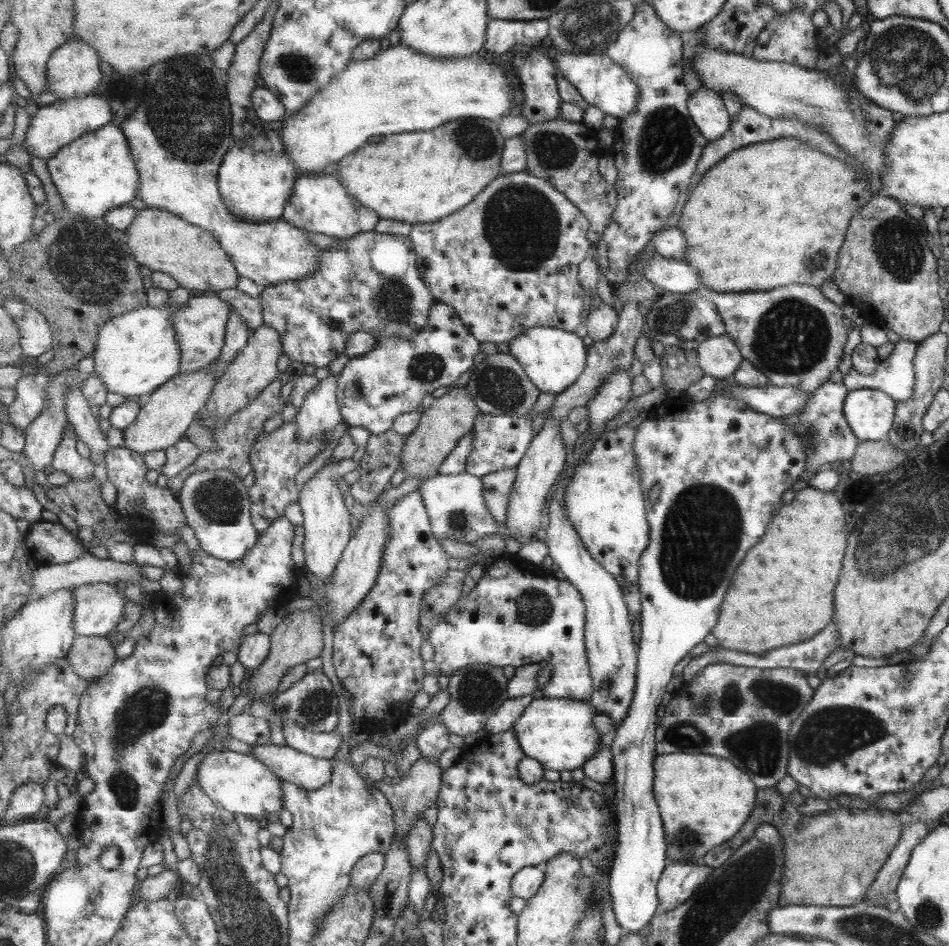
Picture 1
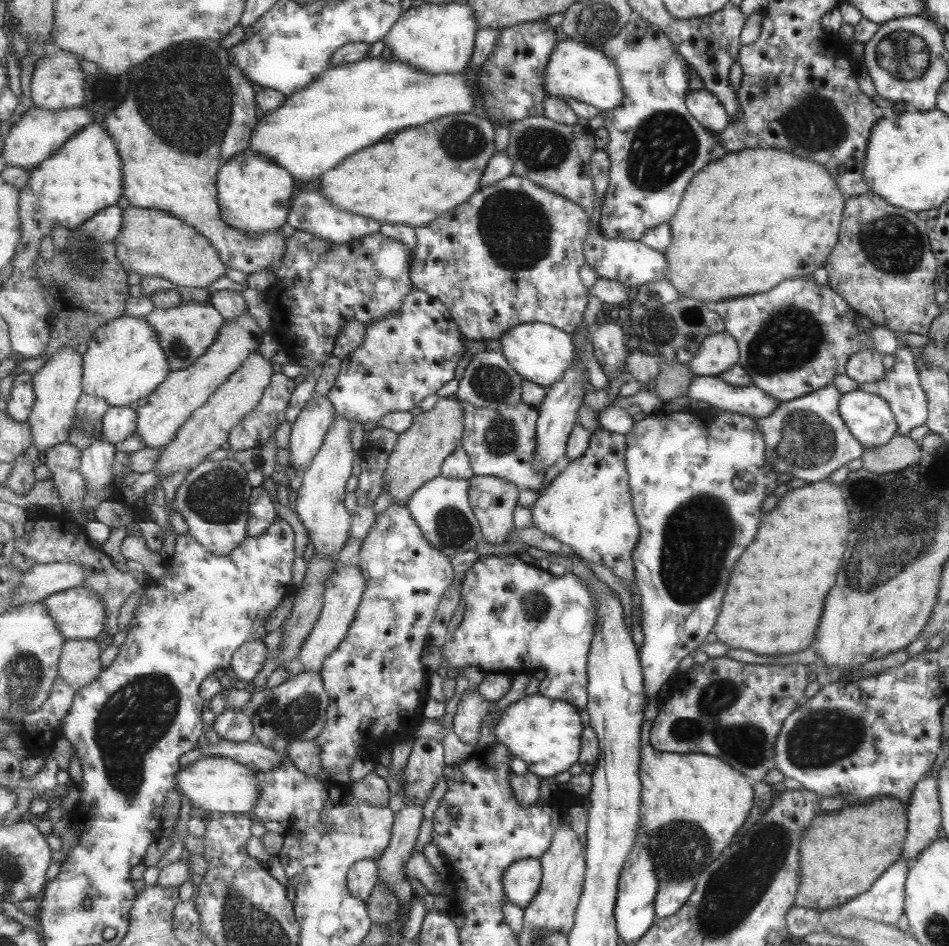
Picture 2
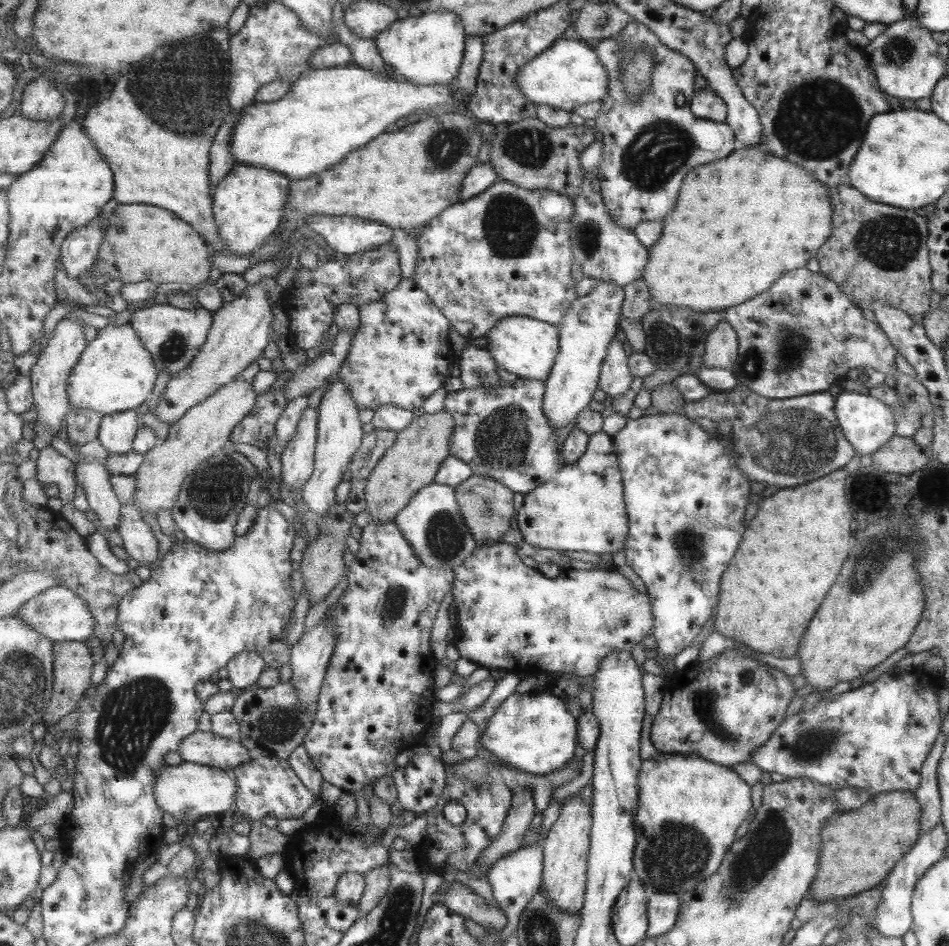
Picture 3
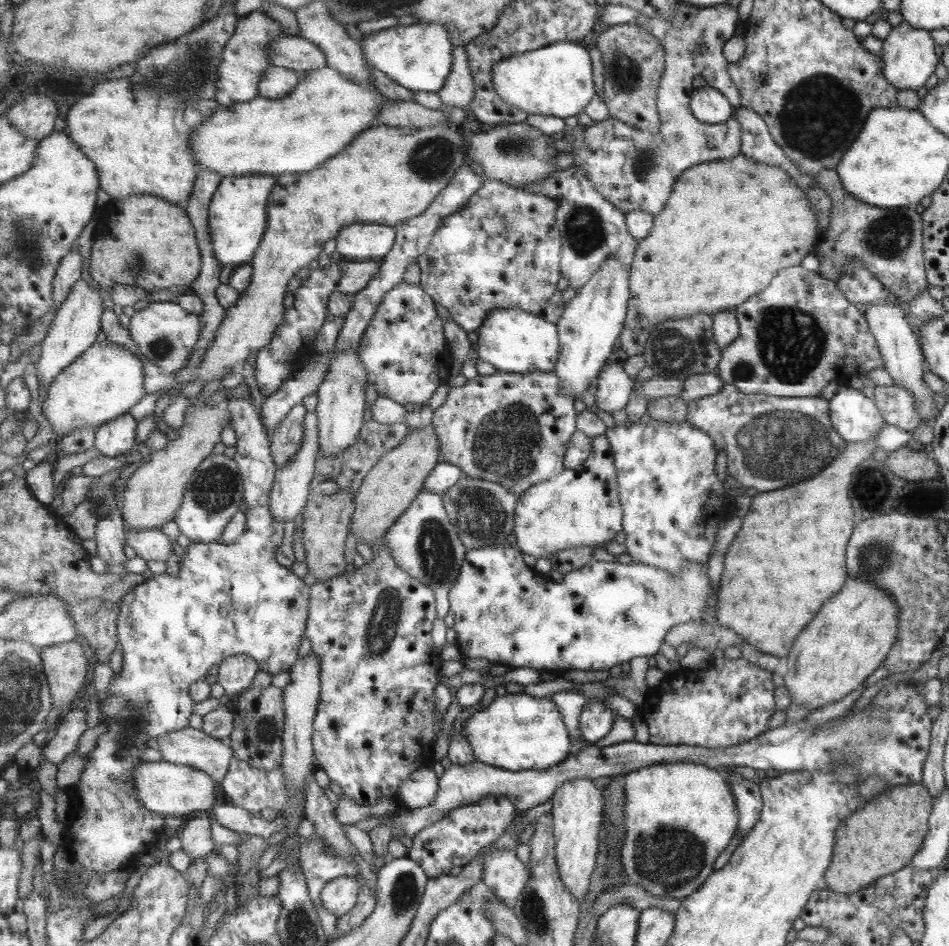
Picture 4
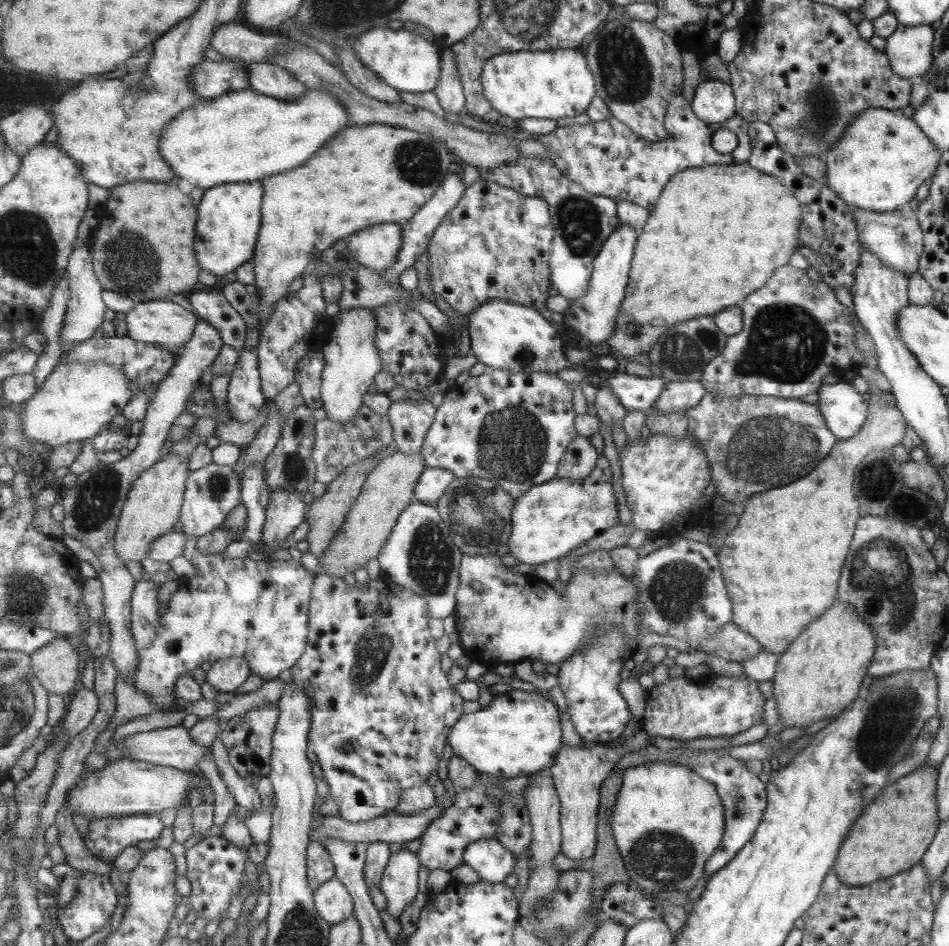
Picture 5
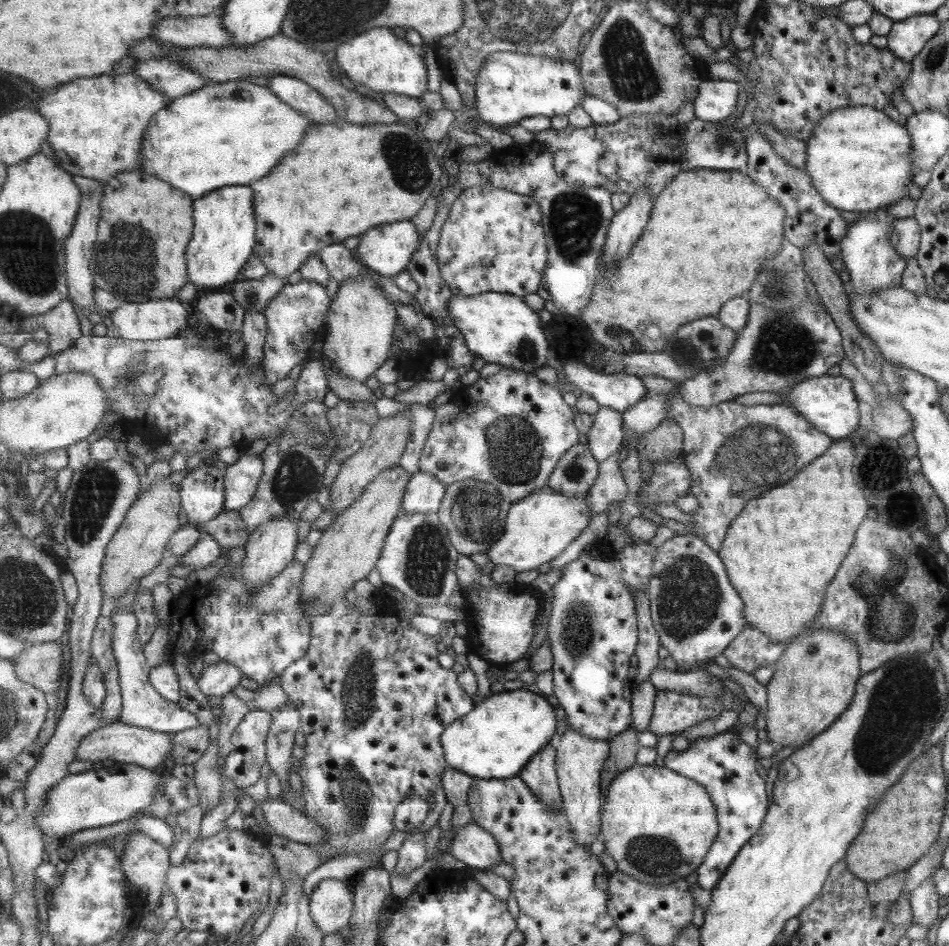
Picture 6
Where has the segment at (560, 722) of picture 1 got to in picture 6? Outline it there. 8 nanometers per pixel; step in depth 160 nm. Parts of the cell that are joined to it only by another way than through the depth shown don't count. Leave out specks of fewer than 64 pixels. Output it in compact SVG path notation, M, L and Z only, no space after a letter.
M533 688L489 694L471 713L445 730L442 743L448 766L474 778L516 777L556 737L557 722L555 707Z

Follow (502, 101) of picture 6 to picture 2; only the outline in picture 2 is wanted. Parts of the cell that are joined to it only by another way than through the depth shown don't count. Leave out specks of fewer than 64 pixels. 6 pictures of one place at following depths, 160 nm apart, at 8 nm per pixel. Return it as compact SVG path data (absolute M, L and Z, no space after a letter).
M571 38L557 43L548 62L544 85L547 86L549 97L562 98L563 101L585 102L597 107L601 113L615 110L625 102L620 71L613 59L603 50Z

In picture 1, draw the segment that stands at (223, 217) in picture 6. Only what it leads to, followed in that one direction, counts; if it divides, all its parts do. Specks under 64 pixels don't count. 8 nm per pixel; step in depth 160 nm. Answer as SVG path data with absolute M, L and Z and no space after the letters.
M267 130L257 138L234 142L219 174L225 206L238 218L255 224L283 219L300 173L288 153L280 132L273 130Z

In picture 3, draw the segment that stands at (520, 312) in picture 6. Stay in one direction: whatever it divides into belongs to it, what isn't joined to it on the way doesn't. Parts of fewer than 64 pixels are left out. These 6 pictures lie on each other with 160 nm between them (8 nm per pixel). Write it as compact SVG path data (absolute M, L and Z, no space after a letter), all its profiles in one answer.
M512 316L499 321L486 334L487 349L502 369L522 378L546 383L560 353L560 329L558 325L528 316Z

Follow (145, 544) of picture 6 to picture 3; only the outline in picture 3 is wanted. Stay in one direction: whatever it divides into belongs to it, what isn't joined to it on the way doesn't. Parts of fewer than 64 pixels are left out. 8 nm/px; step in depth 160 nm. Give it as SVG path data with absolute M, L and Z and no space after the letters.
M238 379L223 386L216 394L189 409L177 422L169 426L169 436L147 452L137 477L136 505L143 512L156 516L159 510L172 510L177 504L186 478L208 458L220 454L231 442L236 426L256 408L258 394L251 382Z

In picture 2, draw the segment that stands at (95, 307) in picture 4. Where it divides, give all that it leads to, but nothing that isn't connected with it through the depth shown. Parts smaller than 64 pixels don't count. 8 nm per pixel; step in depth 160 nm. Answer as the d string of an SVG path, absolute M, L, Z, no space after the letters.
M65 347L60 353L48 357L33 375L36 404L28 421L32 424L36 448L45 452L51 446L67 442L71 426L77 421L76 406L84 394L84 357L75 348Z

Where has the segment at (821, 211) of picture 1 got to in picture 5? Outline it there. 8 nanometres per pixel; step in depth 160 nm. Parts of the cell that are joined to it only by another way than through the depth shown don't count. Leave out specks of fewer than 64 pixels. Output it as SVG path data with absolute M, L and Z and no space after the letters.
M748 162L691 168L677 174L665 187L640 233L627 294L617 314L616 331L607 340L611 350L627 358L635 354L655 357L653 346L676 324L715 316L727 306L743 302L753 290L760 289L776 269L788 264L788 258L800 246L801 217L798 199L781 180L765 175Z

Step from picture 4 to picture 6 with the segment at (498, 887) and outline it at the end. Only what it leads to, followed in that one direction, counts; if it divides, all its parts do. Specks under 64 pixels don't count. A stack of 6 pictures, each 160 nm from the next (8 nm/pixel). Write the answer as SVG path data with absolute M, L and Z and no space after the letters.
M471 821L462 826L452 845L445 851L439 851L437 861L446 854L462 861L467 867L479 871L490 871L493 866L504 863L500 843L485 827Z

